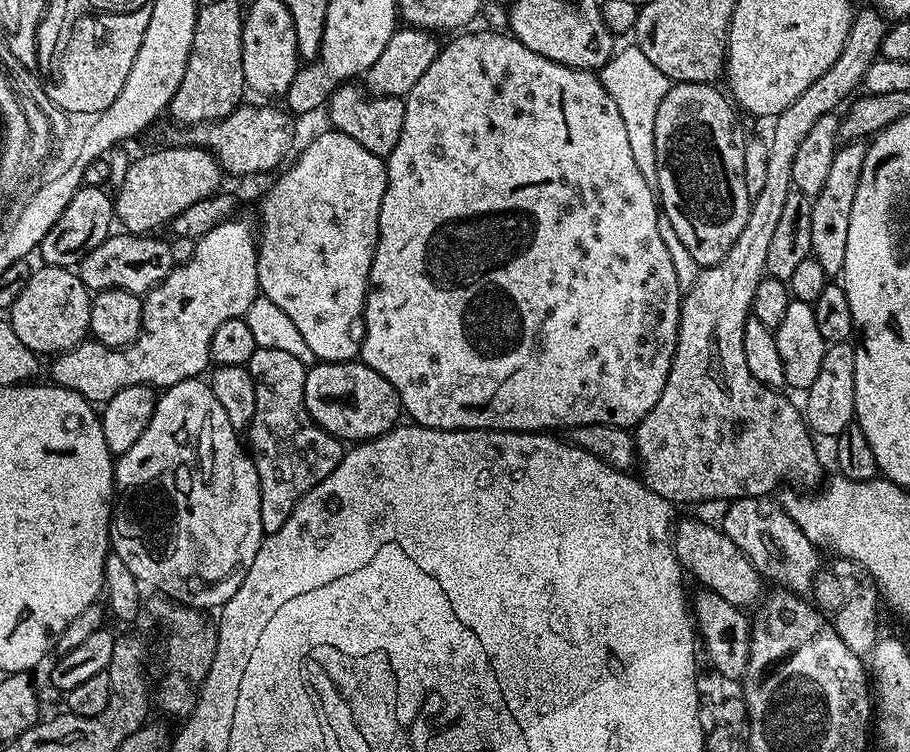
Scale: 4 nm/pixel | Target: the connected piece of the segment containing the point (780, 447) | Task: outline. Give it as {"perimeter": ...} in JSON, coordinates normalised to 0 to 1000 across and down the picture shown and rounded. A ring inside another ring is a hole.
{"perimeter":[[[946,9],[937,20],[934,45],[930,45],[930,61],[925,72],[921,72],[916,88],[912,88],[903,104],[895,104],[893,112],[886,114],[886,120],[881,120],[881,125],[877,125],[877,130],[873,130],[864,146],[851,156],[849,165],[853,166],[848,170],[848,186],[843,188],[842,242],[837,242],[835,257],[826,262],[826,279],[822,283],[820,301],[815,301],[815,311],[807,316],[807,327],[802,327],[793,348],[770,355],[767,370],[748,398],[743,469],[734,507],[727,519],[727,529],[723,529],[719,545],[714,545],[714,551],[710,551],[710,556],[705,556],[697,569],[702,637],[713,654],[726,665],[746,673],[765,670],[768,665],[803,668],[813,661],[840,662],[848,657],[844,654],[852,656],[860,638],[892,644],[901,633],[898,586],[880,544],[876,539],[874,543],[860,527],[860,520],[843,516],[833,508],[833,503],[829,503],[829,497],[824,497],[820,487],[820,469],[815,467],[815,444],[826,412],[829,386],[833,386],[833,375],[842,366],[842,338],[846,334],[851,305],[859,290],[864,263],[873,253],[873,205],[877,205],[877,194],[881,194],[886,178],[890,178],[890,168],[895,168],[895,162],[899,162],[899,157],[909,149],[919,149],[922,138],[926,140],[937,126],[935,122],[946,116],[951,98],[965,77],[975,39],[975,28],[968,17],[962,11]]]}

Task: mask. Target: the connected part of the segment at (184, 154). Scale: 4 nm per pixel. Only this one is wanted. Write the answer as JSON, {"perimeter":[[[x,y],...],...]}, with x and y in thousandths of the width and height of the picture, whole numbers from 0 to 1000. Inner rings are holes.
{"perimeter":[[[176,194],[173,202],[149,207],[138,239],[125,255],[125,287],[137,310],[163,311],[167,303],[184,299],[204,274],[222,269],[222,263],[238,259],[243,254],[244,225],[236,207],[224,197],[210,194]]]}

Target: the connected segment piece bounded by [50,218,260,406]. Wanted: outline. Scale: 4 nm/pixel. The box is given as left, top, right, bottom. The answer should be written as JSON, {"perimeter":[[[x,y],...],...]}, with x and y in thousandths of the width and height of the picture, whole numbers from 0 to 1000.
{"perimeter":[[[252,290],[231,305],[215,320],[213,340],[203,351],[190,356],[188,364],[174,380],[169,380],[157,395],[156,439],[145,457],[136,463],[122,463],[100,449],[93,449],[86,460],[65,469],[57,484],[56,509],[76,516],[103,540],[118,537],[130,519],[138,513],[164,512],[173,519],[191,513],[201,505],[213,505],[221,499],[224,488],[230,488],[231,449],[235,439],[249,426],[262,426],[269,419],[276,403],[286,388],[284,375],[284,343],[281,342],[282,310],[268,293]]]}

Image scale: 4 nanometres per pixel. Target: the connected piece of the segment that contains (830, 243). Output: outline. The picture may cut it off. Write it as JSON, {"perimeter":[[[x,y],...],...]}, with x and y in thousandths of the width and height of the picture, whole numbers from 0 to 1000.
{"perimeter":[[[927,189],[912,215],[912,227],[903,253],[892,266],[890,285],[891,344],[908,359],[912,370],[924,366],[930,354],[930,311],[934,311],[934,279],[938,279],[938,258],[943,258],[943,237],[947,234],[947,215],[952,215],[953,195],[945,189]]]}

